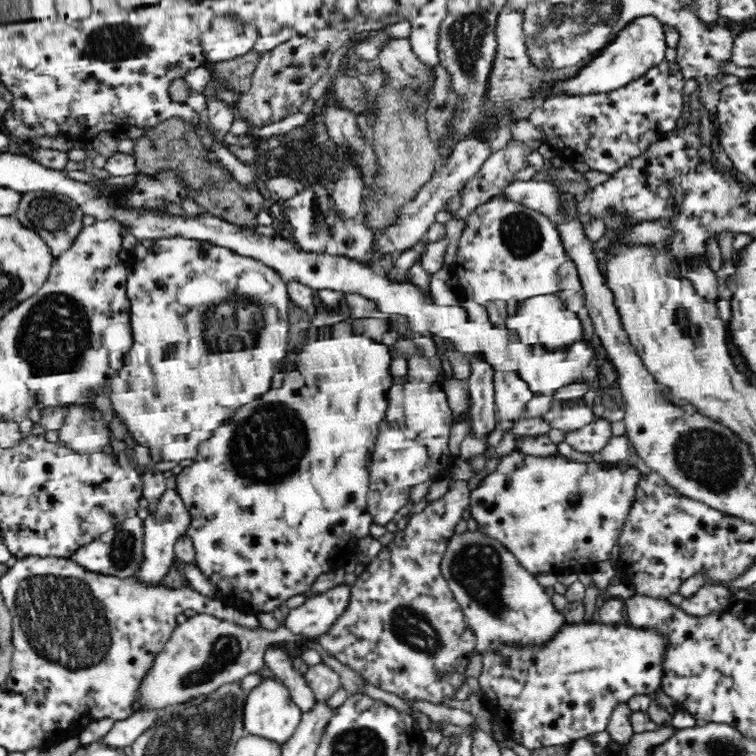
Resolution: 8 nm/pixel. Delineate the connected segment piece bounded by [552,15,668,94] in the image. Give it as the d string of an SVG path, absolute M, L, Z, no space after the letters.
M641 15L632 20L620 34L613 39L612 44L608 43L600 54L590 64L583 65L582 72L575 76L572 83L565 83L564 87L557 87L552 94L560 91L588 94L589 91L610 91L628 84L641 74L646 73L650 68L660 65L666 58L666 30L667 26L660 22L655 15Z

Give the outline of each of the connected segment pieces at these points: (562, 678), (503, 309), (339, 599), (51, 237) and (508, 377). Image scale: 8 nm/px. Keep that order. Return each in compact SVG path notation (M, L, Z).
M627 622L568 624L554 641L538 652L500 648L497 654L484 657L478 678L483 703L508 740L514 740L530 751L544 746L563 746L603 731L613 707L621 699L630 700L638 694L652 697L658 692L666 674L667 654L672 645L671 635L656 626L634 626Z
M500 196L481 204L467 218L465 229L459 238L453 269L459 278L464 297L485 306L489 312L490 325L502 328L505 320L516 312L518 304L523 300L542 294L555 294L559 287L560 268L565 262L566 253L552 221L536 210L504 202Z
M338 585L324 593L311 594L304 604L292 608L281 624L292 632L314 638L324 637L328 626L349 604L349 586Z
M30 190L20 194L19 207L15 216L22 225L30 230L38 231L51 248L56 257L66 252L75 241L75 238L85 227L82 223L85 212L82 207L63 192L55 190Z
M516 370L497 371L494 380L496 409L501 420L514 420L523 416L526 404L535 395L528 382Z

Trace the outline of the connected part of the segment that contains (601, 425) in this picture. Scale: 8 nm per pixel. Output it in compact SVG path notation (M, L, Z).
M600 418L590 424L567 432L566 443L573 446L578 452L598 452L612 437L611 422Z

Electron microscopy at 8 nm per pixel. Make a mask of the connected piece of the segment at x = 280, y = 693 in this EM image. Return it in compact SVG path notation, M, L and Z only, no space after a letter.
M270 677L262 678L260 684L245 694L244 704L241 707L244 732L276 741L280 746L286 744L286 741L296 732L302 715L303 710L295 703L291 690L277 678L270 679Z

